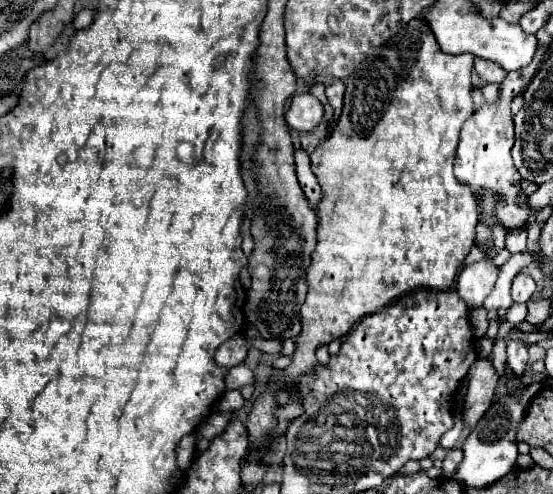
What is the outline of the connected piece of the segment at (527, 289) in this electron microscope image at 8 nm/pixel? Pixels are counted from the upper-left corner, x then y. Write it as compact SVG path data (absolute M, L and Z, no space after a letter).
M518 273L514 277L514 283L512 283L512 299L514 299L514 303L528 303L534 293L536 293L534 279L530 275L526 275L526 273Z

